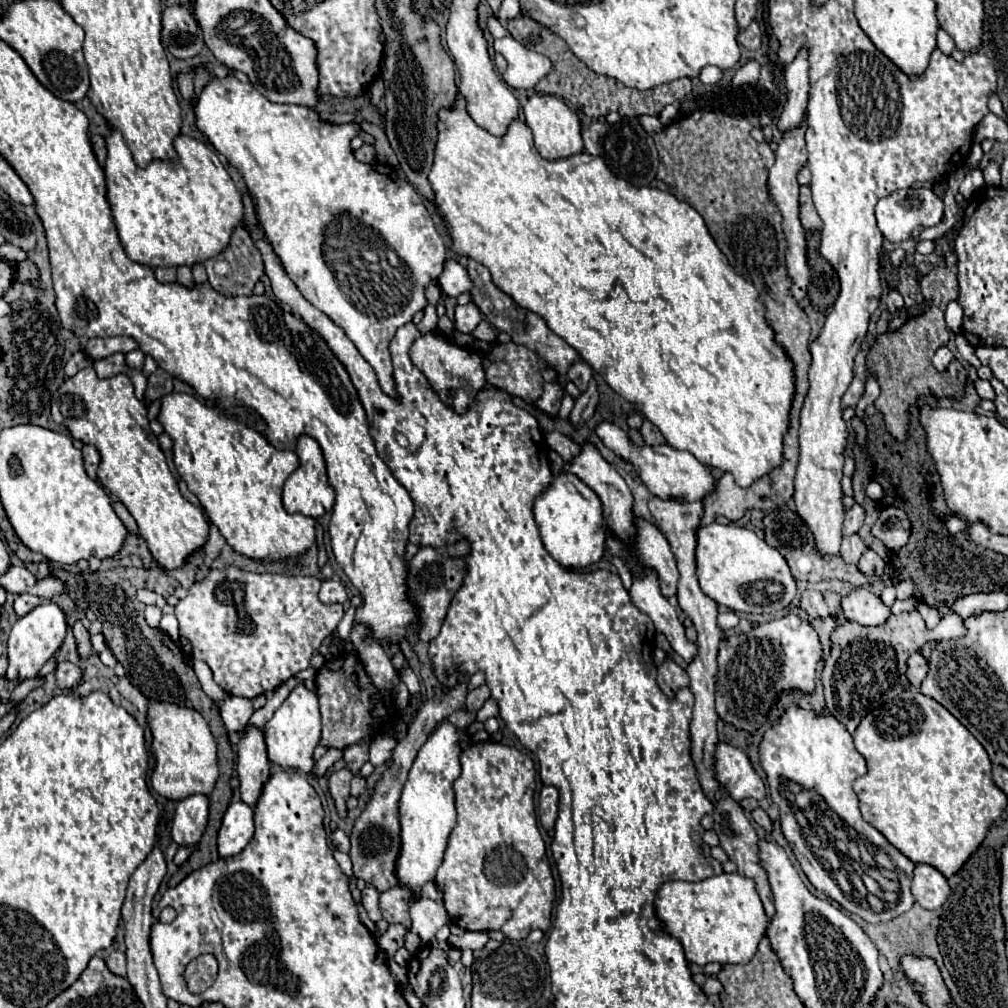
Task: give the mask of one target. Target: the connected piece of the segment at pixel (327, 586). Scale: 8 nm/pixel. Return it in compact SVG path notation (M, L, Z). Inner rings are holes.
M329 579L329 581L323 581L321 591L319 591L319 599L323 603L345 603L347 601L347 593L345 593L341 583Z

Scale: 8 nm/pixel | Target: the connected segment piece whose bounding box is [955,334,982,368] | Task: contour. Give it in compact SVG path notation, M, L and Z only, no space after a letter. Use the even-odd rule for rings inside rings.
M957 334L955 344L963 359L975 368L979 368L982 364L975 355L975 349L968 343L963 334Z

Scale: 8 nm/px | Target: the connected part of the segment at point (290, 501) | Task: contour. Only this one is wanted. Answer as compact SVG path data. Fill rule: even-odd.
M301 435L295 453L299 457L299 469L293 471L291 477L285 481L285 487L283 487L283 505L285 505L285 509L289 513L303 513L303 515L309 515L309 517L317 519L323 513L327 513L327 511L333 509L333 505L335 505L335 489L329 483L321 447L319 447L319 443L313 437Z

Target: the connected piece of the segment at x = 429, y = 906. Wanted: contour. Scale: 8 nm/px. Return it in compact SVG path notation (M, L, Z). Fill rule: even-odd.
M415 897L415 901L411 903L411 923L411 931L415 931L423 939L423 943L429 943L431 939L435 939L435 933L451 921L443 903L431 901L427 897Z

